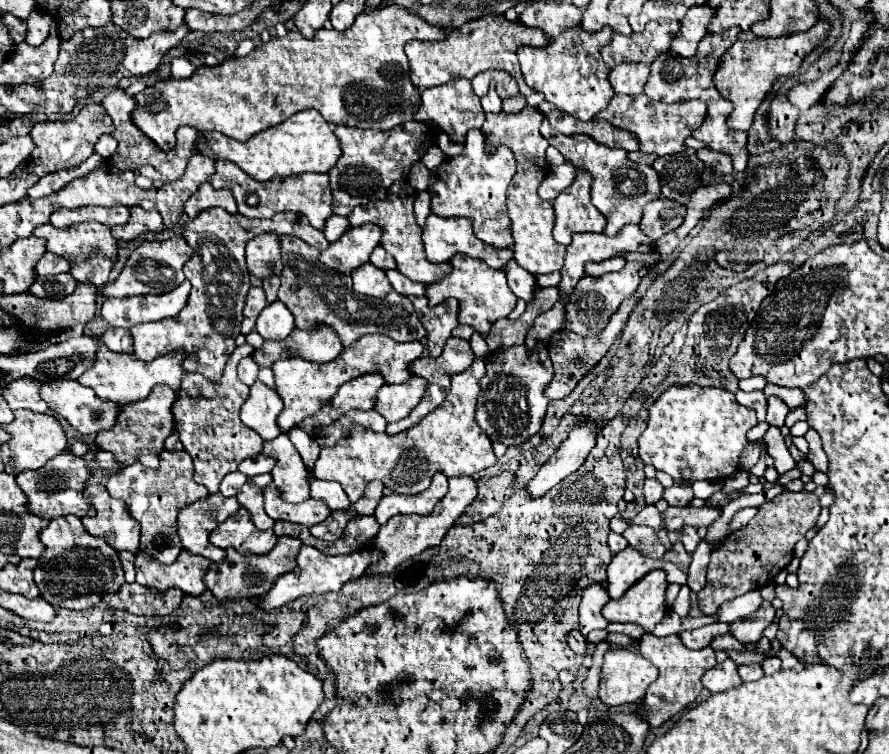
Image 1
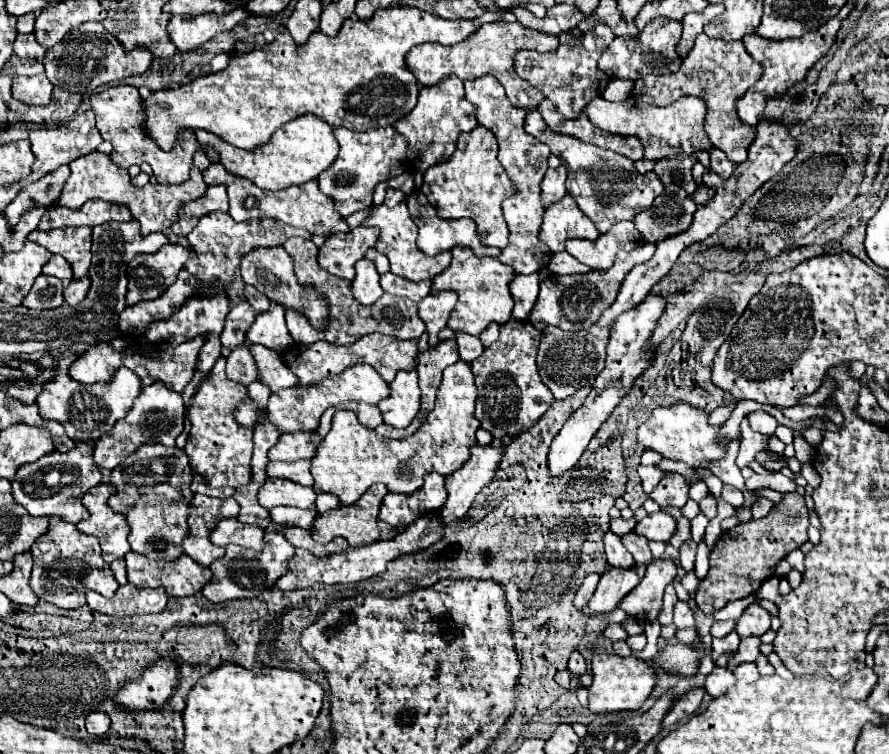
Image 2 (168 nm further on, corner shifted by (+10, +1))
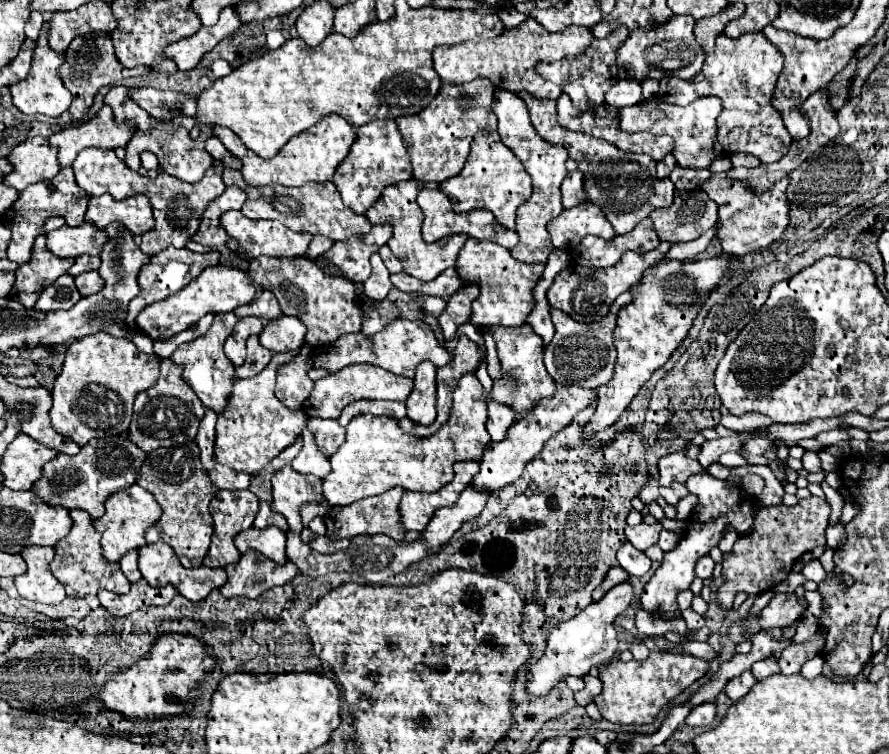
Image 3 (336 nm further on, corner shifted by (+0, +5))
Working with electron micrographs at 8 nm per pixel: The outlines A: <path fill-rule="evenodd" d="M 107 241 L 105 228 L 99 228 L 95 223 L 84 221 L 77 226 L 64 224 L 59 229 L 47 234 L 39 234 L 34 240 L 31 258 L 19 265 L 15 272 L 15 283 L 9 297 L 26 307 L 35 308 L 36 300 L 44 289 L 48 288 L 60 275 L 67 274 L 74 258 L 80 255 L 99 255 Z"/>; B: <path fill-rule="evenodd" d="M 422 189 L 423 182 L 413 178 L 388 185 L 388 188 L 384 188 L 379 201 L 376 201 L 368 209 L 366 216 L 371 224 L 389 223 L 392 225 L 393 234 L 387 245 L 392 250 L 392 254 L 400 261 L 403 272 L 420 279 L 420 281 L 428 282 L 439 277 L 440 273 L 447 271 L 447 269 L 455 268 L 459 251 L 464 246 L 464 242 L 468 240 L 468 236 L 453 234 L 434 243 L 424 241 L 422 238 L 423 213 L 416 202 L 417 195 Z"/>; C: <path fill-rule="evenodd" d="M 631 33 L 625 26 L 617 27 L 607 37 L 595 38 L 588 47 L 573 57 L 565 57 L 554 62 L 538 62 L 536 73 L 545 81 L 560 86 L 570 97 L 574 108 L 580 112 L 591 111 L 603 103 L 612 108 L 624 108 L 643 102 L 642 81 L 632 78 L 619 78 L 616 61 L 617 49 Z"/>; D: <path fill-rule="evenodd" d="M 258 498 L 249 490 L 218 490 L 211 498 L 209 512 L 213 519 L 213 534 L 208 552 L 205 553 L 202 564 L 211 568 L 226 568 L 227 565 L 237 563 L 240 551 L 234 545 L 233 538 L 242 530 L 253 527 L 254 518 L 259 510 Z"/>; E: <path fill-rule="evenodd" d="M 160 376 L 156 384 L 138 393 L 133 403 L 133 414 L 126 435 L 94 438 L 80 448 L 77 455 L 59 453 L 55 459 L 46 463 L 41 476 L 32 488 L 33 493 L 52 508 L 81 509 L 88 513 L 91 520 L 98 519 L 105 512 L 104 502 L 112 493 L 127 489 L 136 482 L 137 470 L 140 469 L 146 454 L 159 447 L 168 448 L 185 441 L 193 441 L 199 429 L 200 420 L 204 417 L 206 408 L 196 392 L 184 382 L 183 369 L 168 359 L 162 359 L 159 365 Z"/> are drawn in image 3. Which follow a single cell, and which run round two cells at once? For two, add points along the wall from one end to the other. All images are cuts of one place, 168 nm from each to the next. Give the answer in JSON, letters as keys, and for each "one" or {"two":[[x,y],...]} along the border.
{"A":{"two":[[45,234],[46,245],[57,256],[73,258]]},"B":"one","C":{"two":[[619,78],[604,96],[605,102]]},"D":"one","E":{"two":[[125,437],[136,445],[146,453]]}}

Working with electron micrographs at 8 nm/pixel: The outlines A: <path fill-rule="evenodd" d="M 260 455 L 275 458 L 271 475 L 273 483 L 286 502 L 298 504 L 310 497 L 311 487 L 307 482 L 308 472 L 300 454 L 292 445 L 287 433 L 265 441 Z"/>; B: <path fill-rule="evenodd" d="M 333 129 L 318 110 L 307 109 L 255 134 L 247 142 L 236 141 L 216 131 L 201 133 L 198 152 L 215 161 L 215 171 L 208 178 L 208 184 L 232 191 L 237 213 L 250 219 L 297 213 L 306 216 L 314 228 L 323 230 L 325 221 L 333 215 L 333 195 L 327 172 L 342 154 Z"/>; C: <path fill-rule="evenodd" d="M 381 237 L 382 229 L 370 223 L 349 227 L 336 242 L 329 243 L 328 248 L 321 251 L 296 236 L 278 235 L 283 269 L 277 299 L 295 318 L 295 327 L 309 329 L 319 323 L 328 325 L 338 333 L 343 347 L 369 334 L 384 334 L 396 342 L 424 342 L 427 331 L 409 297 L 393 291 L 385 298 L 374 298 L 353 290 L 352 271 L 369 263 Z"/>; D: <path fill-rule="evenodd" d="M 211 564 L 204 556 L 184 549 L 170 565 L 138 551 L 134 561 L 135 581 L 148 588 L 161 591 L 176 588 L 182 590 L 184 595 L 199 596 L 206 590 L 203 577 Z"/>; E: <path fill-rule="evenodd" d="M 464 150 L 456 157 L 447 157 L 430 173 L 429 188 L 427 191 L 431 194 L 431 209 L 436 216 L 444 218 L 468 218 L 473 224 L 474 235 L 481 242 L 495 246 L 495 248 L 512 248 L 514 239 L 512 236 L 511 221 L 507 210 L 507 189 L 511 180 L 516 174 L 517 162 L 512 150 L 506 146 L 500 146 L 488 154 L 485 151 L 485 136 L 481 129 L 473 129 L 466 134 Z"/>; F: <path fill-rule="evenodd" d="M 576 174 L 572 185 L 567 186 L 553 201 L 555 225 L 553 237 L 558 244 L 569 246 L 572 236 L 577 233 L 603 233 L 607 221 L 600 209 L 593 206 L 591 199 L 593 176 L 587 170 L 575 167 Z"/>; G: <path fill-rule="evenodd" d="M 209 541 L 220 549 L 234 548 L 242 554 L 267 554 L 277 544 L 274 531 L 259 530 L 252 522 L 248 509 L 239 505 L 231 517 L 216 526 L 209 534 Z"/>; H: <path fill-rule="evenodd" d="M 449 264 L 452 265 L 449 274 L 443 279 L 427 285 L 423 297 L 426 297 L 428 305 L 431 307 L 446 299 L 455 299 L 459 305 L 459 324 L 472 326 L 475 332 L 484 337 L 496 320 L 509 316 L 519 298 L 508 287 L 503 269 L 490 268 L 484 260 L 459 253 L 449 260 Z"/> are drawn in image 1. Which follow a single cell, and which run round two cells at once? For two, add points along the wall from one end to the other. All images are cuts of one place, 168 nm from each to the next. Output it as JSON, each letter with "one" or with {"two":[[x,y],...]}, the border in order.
{"A":"one","B":{"two":[[215,161],[232,161],[256,180],[303,172],[326,173]]},"C":{"two":[[321,251],[318,258],[323,263],[341,273],[350,275]]},"D":"one","E":"one","F":"one","G":"one","H":"one"}

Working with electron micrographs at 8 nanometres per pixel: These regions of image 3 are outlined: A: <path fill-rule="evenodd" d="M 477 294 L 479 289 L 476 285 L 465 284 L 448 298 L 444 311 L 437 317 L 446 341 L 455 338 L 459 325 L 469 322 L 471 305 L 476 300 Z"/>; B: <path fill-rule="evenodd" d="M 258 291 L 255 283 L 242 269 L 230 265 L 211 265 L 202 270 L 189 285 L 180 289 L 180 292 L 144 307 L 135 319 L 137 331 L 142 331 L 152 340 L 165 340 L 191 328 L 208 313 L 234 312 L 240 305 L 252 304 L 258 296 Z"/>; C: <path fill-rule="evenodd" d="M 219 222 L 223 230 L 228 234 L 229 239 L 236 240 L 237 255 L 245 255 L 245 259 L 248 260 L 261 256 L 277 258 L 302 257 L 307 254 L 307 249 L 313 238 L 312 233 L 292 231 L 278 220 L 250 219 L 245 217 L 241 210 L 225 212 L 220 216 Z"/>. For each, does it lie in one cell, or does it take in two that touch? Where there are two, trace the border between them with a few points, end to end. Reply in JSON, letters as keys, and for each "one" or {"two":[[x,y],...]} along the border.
{"A":"one","B":"one","C":"one"}

